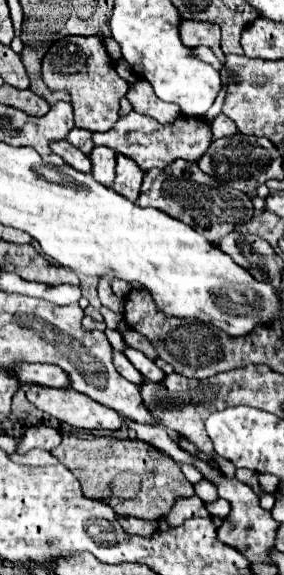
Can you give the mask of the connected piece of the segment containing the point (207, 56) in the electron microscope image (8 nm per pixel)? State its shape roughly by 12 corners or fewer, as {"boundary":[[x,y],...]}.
{"boundary":[[195,48],[193,52],[203,62],[221,70],[223,64],[209,48]]}

